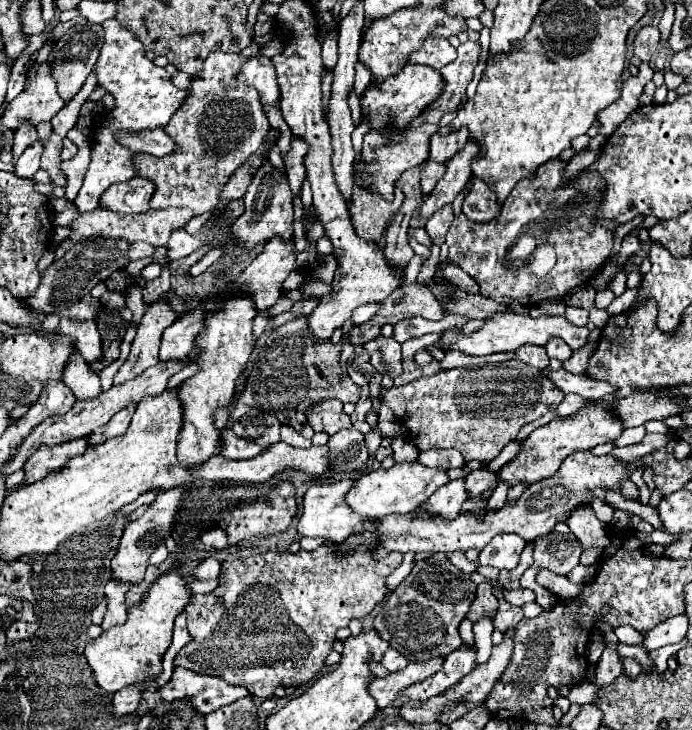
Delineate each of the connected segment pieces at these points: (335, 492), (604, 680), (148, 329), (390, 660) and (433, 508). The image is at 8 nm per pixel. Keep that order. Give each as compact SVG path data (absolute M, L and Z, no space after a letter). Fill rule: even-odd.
M343 480L343 482L335 482L335 484L327 484L327 486L311 486L303 496L303 510L299 514L297 532L301 536L311 536L311 538L319 536L323 540L343 542L343 540L347 540L347 536L351 536L351 532L355 532L355 528L371 528L373 518L355 516L343 500L343 496L349 492L351 484L353 484L351 480Z
M613 632L605 634L605 642L607 642L607 648L603 650L603 654L597 662L597 670L595 670L597 672L595 684L599 684L599 686L611 684L613 680L619 678L619 674L623 674L623 658L617 652L617 646L619 646L617 636Z
M161 300L157 304L153 304L139 328L137 328L137 336L131 344L131 352L129 358L125 360L125 364L119 368L119 372L115 374L113 382L121 384L125 380L131 380L135 376L139 376L141 372L145 372L149 366L159 362L159 344L161 344L161 334L163 330L177 318L177 314Z
M389 648L389 650L383 654L381 664L383 664L389 672L399 672L399 670L403 670L403 668L409 664L409 658L407 658L405 654L401 654L399 650Z
M463 478L451 480L425 502L425 510L431 514L441 514L447 520L453 520L467 498L469 498L469 492L465 490L465 480Z

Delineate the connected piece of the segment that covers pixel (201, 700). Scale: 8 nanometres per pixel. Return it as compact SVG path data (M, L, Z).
M173 666L173 676L163 686L157 686L157 694L161 700L167 702L191 696L191 702L203 714L215 712L221 706L227 706L239 698L249 696L247 688L227 684L225 680L219 680L215 676L189 672L183 666Z

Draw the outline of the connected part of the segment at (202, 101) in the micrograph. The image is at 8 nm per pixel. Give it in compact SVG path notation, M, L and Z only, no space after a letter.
M211 52L203 60L203 70L191 78L187 100L163 128L175 142L175 152L167 156L151 156L139 152L133 156L137 176L147 178L155 184L151 196L151 210L165 208L189 208L195 216L213 212L223 186L229 182L233 172L241 168L263 144L263 138L271 130L267 116L259 104L259 94L247 84L235 80L239 64L245 56Z

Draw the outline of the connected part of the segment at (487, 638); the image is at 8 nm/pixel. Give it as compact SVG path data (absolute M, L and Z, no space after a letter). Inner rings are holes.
M485 614L483 618L479 618L473 624L473 632L475 632L475 646L479 648L479 664L487 662L489 654L491 654L491 634L493 634L493 618L489 614Z

